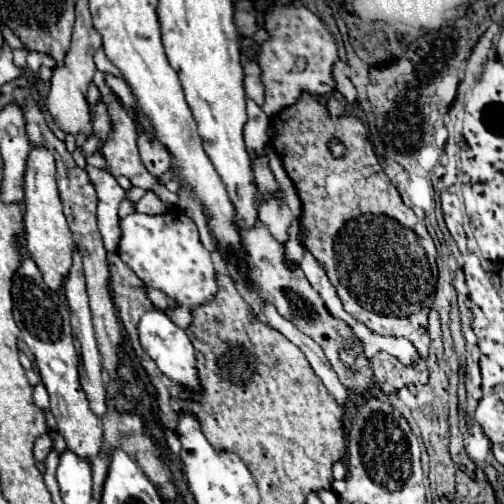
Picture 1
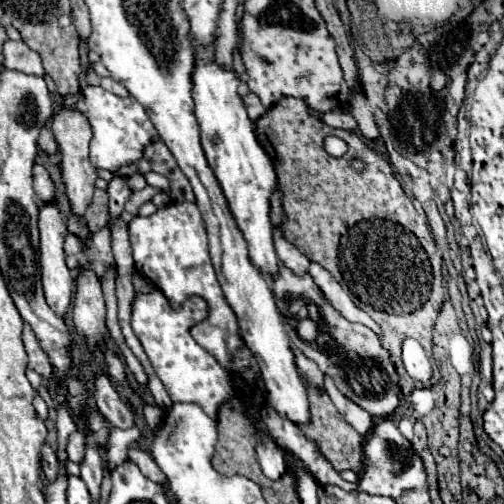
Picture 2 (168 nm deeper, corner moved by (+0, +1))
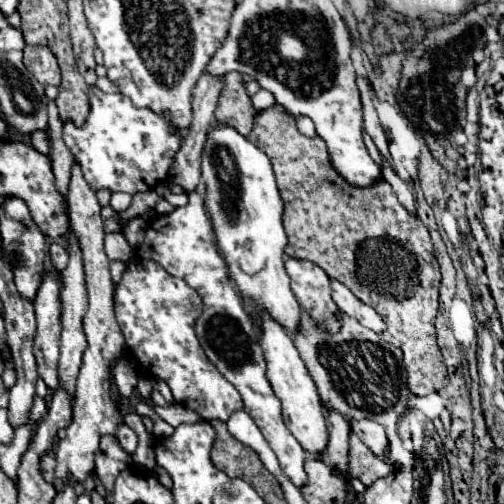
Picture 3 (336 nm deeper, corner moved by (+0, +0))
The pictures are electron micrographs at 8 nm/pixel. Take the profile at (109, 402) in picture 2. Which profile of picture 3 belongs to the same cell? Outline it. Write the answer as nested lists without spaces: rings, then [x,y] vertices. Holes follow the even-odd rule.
[[[121,424],[119,430],[117,430],[117,440],[121,444],[121,448],[127,452],[127,454],[133,454],[135,448],[137,448],[137,434],[127,426],[127,424]]]

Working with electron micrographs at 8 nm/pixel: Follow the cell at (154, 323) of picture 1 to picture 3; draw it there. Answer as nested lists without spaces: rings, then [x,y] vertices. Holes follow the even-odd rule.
[[[133,258],[127,262],[123,278],[115,286],[115,316],[139,370],[165,380],[175,402],[197,412],[203,420],[225,422],[233,412],[243,408],[243,400],[211,364],[195,336],[195,322],[201,314],[201,296],[181,278],[167,274],[153,260]]]

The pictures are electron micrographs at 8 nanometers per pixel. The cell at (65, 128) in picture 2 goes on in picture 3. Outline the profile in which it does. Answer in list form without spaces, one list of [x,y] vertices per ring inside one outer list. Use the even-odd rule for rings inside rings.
[[[75,162],[71,168],[71,184],[67,192],[67,204],[69,204],[69,222],[71,230],[77,238],[77,244],[83,254],[83,268],[85,268],[85,284],[87,284],[87,312],[83,316],[83,330],[87,336],[87,350],[83,354],[83,364],[77,376],[77,390],[75,390],[75,402],[73,402],[73,420],[65,428],[67,436],[59,440],[57,446],[57,470],[55,470],[55,488],[59,490],[63,486],[63,480],[67,472],[73,474],[73,480],[85,480],[87,474],[93,470],[93,454],[99,448],[99,438],[105,434],[115,434],[117,426],[127,422],[138,436],[138,446],[133,461],[143,470],[153,470],[155,468],[155,453],[153,450],[153,438],[151,434],[143,428],[141,418],[133,412],[127,416],[121,416],[117,408],[113,406],[113,400],[109,396],[111,392],[111,364],[119,358],[125,356],[125,340],[119,330],[119,324],[115,320],[113,312],[113,282],[109,276],[109,260],[103,252],[103,220],[101,220],[101,206],[97,202],[97,196],[93,188],[87,184],[83,178],[83,172],[79,164]]]

